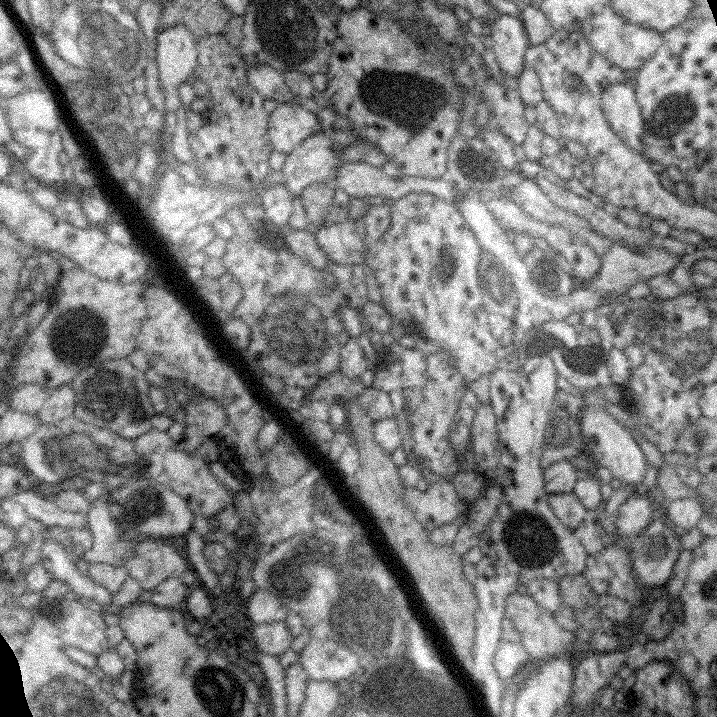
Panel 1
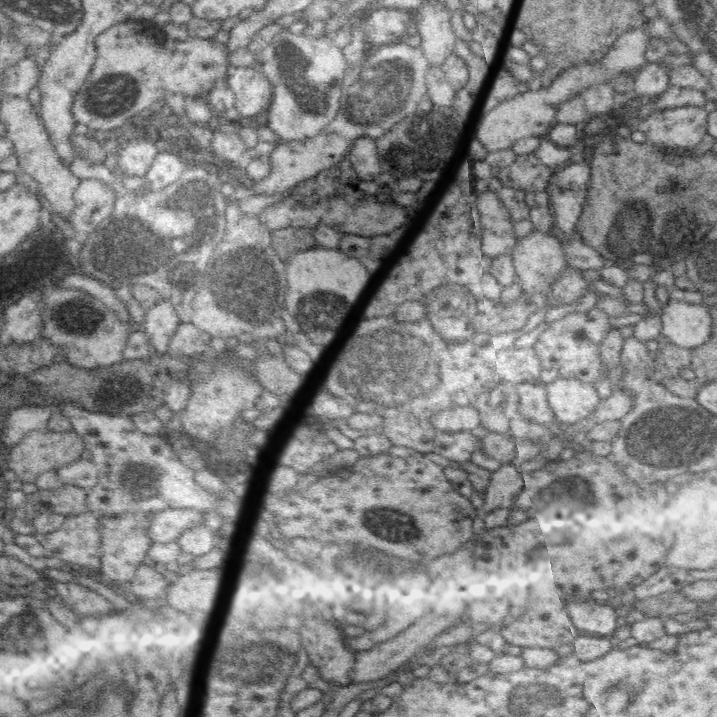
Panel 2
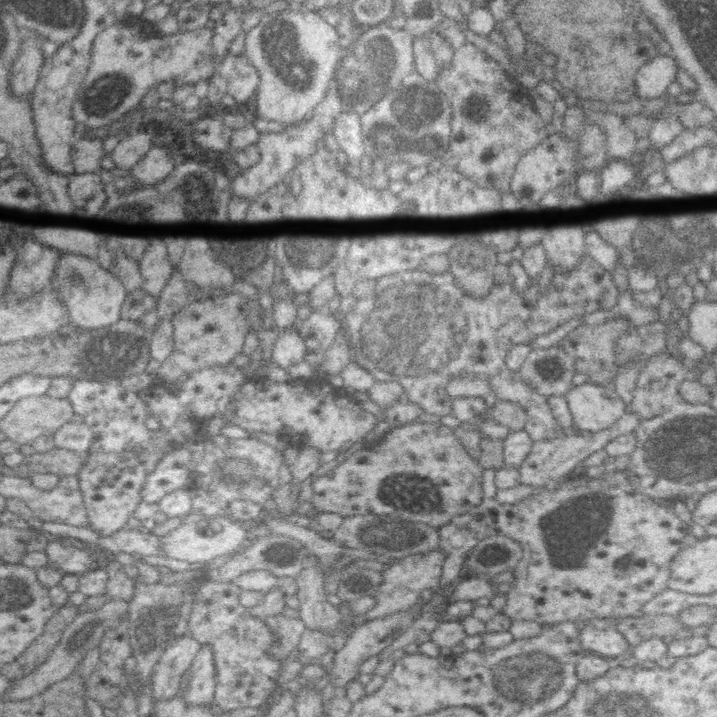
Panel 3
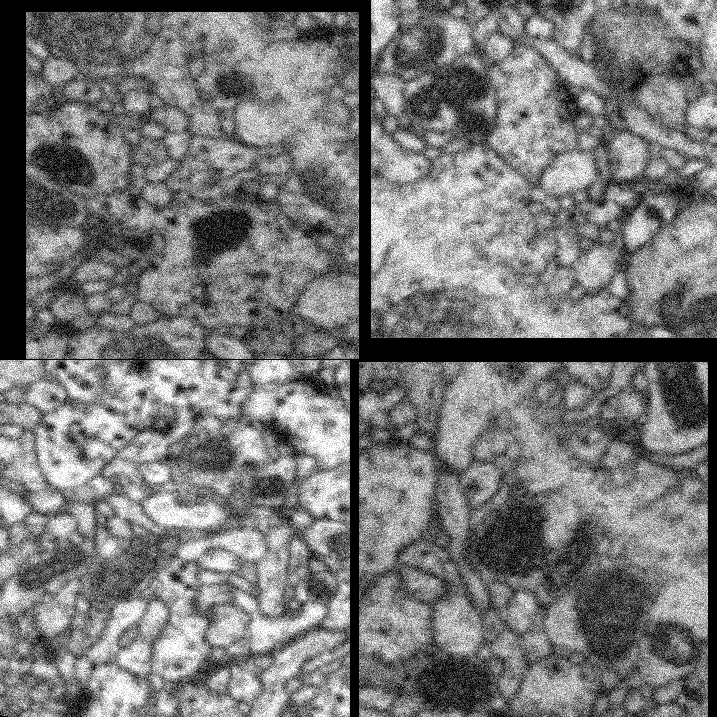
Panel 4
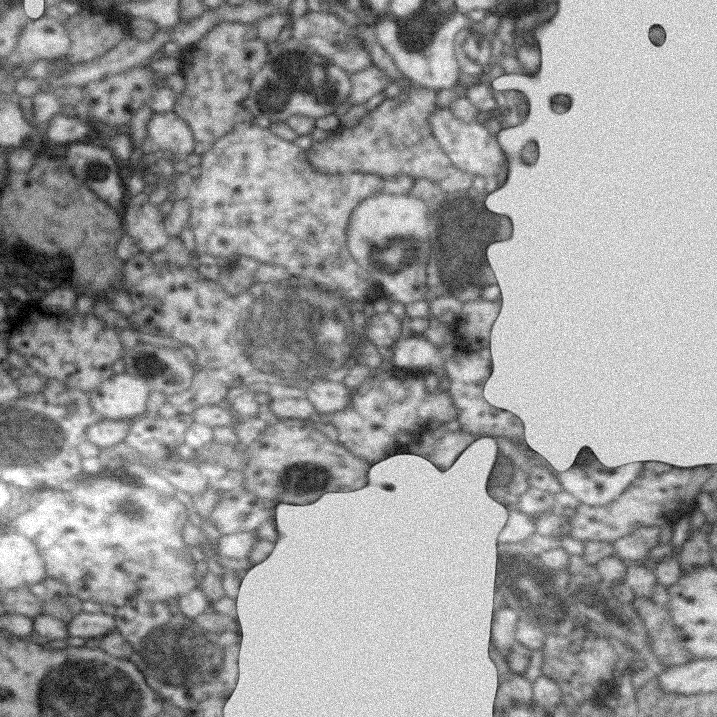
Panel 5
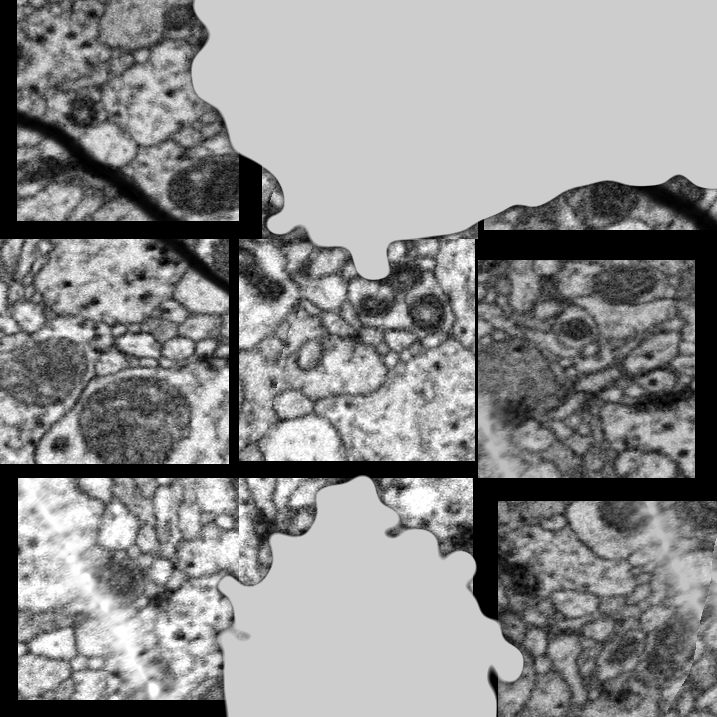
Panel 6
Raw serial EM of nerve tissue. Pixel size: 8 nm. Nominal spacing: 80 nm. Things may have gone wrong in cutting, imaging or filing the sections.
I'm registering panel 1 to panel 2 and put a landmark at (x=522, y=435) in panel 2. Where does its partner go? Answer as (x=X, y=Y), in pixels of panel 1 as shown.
(x=342, y=162)

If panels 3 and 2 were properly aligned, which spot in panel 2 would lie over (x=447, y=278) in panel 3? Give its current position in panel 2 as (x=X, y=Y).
(x=424, y=322)

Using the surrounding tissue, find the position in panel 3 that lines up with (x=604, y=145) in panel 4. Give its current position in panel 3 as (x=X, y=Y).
(x=565, y=132)

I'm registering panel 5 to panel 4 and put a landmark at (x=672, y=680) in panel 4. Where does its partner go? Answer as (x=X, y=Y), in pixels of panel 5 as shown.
(x=389, y=291)

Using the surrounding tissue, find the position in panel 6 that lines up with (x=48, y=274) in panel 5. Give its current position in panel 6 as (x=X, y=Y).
(x=184, y=24)

